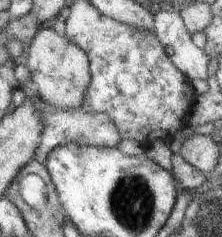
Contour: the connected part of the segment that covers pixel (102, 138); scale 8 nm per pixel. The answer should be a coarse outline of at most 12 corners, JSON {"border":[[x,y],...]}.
{"border":[[29,81],[17,86],[43,114],[34,160],[45,164],[66,143],[117,147],[115,122],[104,113],[48,110]]}

